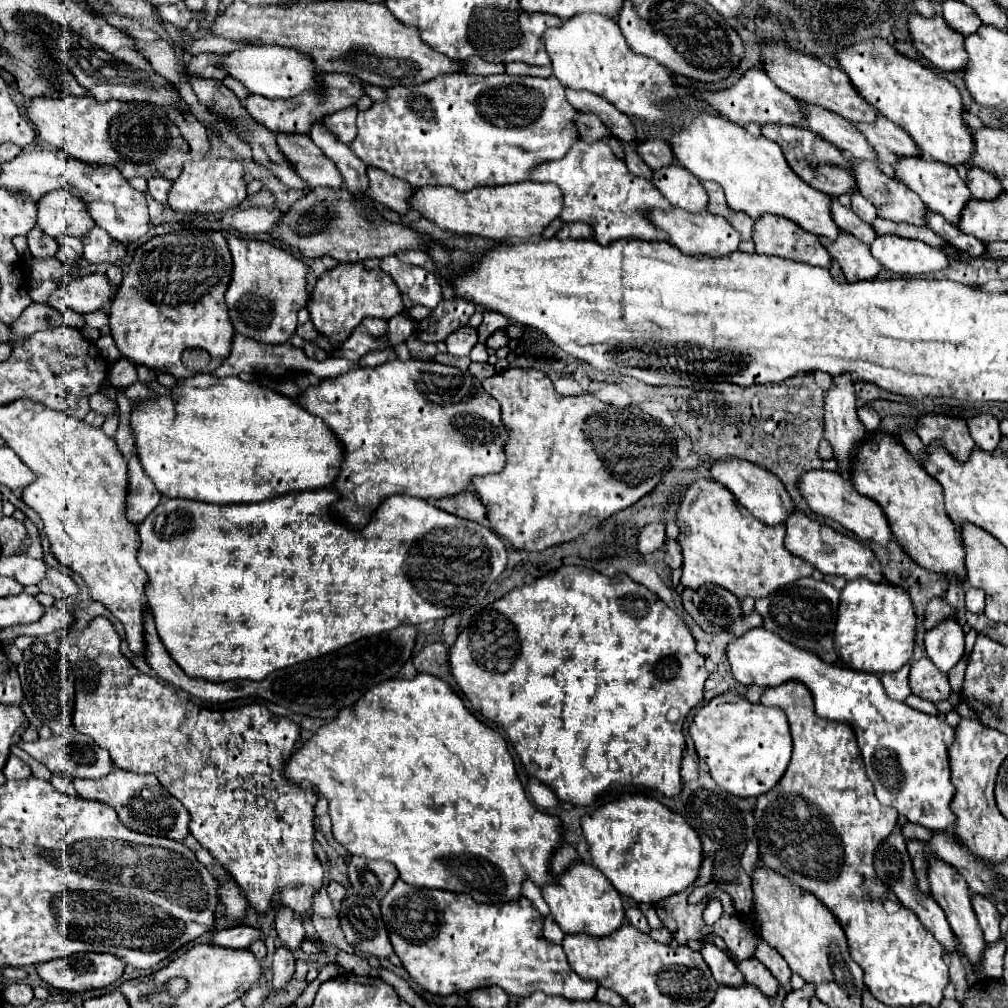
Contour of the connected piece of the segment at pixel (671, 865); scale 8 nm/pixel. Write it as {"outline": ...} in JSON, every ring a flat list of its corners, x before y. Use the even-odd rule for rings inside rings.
{"outline":[[622,794,618,800,582,816,582,832,590,846,594,866,600,868,622,896,634,902,656,904,666,896,682,892,698,876,702,862,698,834,680,814,668,810,654,798]]}

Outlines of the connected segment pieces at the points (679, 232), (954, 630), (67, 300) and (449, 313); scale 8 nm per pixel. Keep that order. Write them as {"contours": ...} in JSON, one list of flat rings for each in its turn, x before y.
{"contours":[[[672,208,670,212,650,214,650,220,654,220,654,224,658,224,658,228,662,228,662,232,666,232,670,236,668,242,672,242,684,254,728,256,730,252,738,250,738,244,740,244,740,234,734,232,734,228,730,228,730,224,726,220,722,220,722,216,714,216,708,210,692,214,682,208]],[[946,620,926,632,924,646,934,666,948,674,964,656,964,630,954,620]],[[84,274,78,278,70,278,68,282,58,284,58,288,50,294,46,304,64,312,66,308,86,314,108,306,108,300,114,298,116,288,110,286,106,274]],[[444,296,440,304,432,310,428,326,418,334,424,342,444,342,450,332,468,324,474,312,476,304,470,304,470,300,462,300,458,296]]]}

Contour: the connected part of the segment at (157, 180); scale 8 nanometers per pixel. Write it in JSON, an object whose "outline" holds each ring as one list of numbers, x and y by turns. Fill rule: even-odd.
{"outline":[[154,176,154,178,148,178,148,192,152,194,152,198,160,204,166,204,168,200,168,192,172,188,172,182,162,178,162,176]]}

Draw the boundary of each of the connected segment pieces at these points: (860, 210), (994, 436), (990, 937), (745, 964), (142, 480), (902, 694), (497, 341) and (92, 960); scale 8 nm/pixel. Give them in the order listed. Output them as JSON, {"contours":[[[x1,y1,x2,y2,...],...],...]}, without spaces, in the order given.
{"contours":[[[854,192,852,194,852,210,856,216,860,216,864,222,872,222,876,218,876,210,874,206,860,194,860,192]],[[980,414,980,416,974,416,970,420,970,434,974,438,974,442,986,450,986,452,992,452,998,442,1000,442,1000,428,998,428,998,420,992,416,992,414]],[[976,894,972,898,972,908,978,916,978,922,982,926,982,932,984,932,984,938,988,944,994,944,998,938,1002,938,1002,932,1000,932,1000,912,996,908,996,904,992,900,988,900,986,896,980,896]],[[750,958,750,960,742,960,738,964,738,968,742,970,746,982,758,986,766,996,774,996,778,992,778,980,774,980,772,972,756,958]],[[138,456,128,460,128,494,126,494,126,518,132,524,140,524,158,504,162,494,152,480,144,474]],[[910,664,902,666,898,672,890,672,890,674,882,674,882,686,886,690,886,694,892,700,906,700,910,696,910,686,908,686,908,670]],[[496,330,496,332,486,340,486,346,492,348,492,350,498,350,498,348,506,346,508,340,510,340,510,338,506,336,506,330]],[[76,954,50,960,38,966,38,976,58,988,70,992,96,990,114,984,124,974,124,962,110,954]]]}

